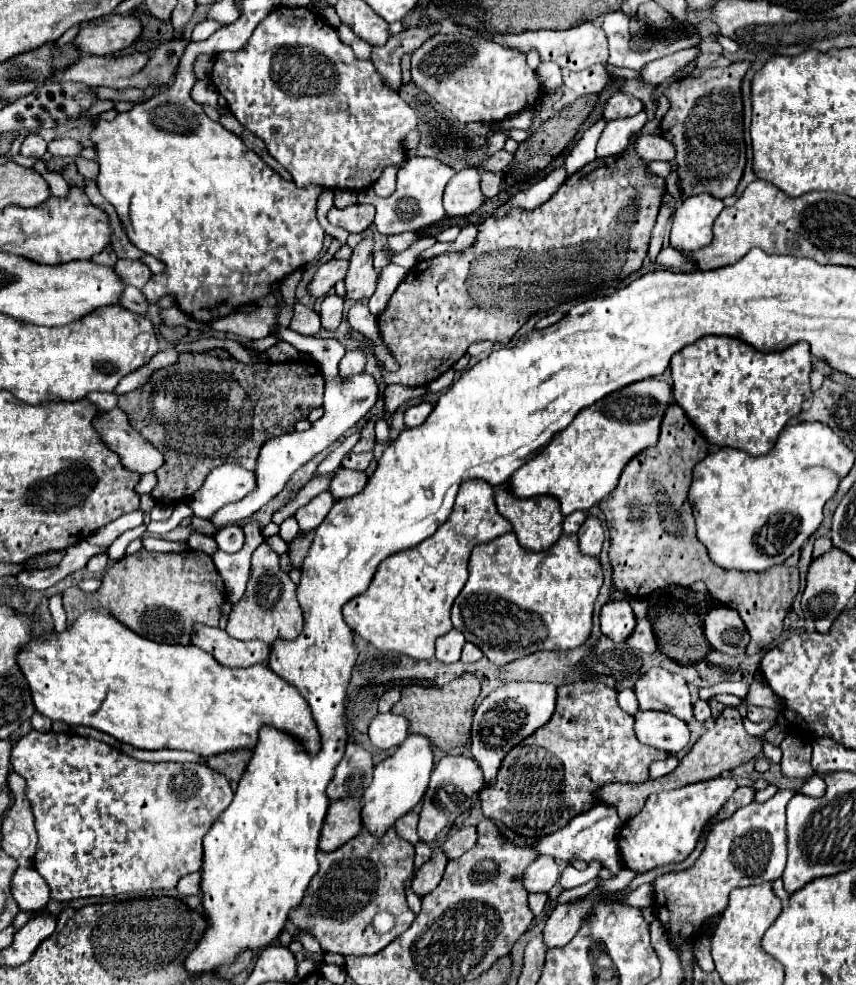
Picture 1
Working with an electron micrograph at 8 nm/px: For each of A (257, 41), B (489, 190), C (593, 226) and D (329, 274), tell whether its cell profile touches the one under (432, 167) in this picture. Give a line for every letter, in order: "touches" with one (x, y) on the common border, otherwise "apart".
A: touches (363, 189)
B: apart
C: apart
D: apart

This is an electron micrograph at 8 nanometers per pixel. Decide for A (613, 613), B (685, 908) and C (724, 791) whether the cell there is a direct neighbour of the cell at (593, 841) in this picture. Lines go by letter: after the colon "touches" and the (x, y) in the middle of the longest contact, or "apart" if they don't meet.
A: apart
B: apart
C: touches (617, 843)

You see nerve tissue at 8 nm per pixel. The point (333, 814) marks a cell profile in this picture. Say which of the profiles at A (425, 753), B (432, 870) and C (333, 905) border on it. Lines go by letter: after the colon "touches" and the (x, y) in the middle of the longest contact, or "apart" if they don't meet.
A: touches (360, 814)
B: apart
C: touches (342, 845)

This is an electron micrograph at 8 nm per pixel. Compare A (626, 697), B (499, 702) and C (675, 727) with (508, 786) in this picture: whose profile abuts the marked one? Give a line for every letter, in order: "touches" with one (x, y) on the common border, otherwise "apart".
A: touches (621, 707)
B: touches (525, 738)
C: touches (646, 743)

